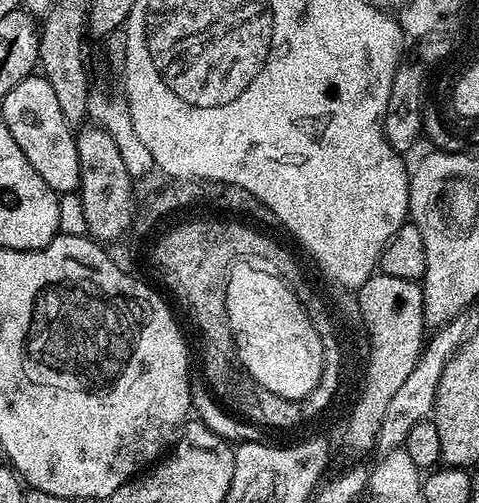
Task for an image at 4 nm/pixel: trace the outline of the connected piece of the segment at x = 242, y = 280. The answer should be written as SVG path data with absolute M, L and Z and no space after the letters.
M238 261L228 273L226 316L230 316L230 332L234 336L236 357L244 366L244 371L258 384L262 384L262 388L292 402L314 392L324 367L324 339L318 327L311 323L304 305L278 276L272 275L269 270L260 269L251 261Z

